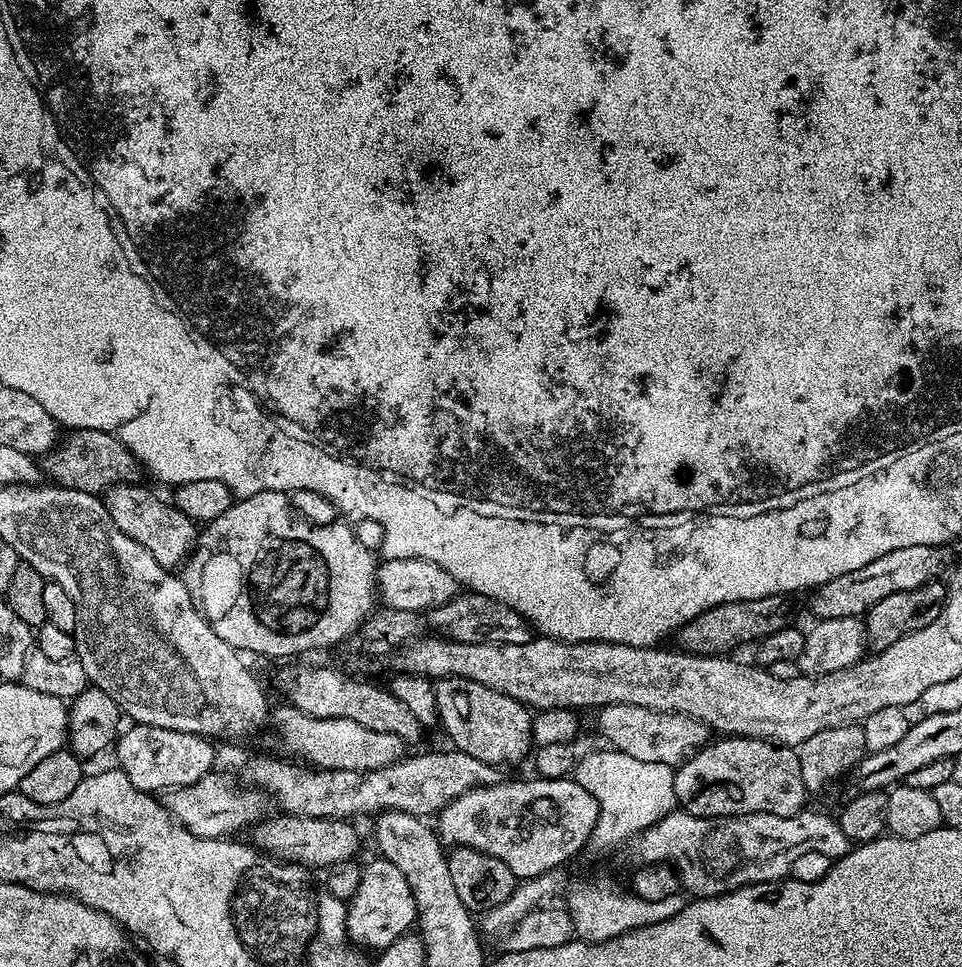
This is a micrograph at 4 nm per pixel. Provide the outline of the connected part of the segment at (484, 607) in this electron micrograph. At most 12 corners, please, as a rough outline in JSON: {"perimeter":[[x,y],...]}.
{"perimeter":[[471,590],[429,608],[433,633],[458,644],[525,644],[522,614]]}

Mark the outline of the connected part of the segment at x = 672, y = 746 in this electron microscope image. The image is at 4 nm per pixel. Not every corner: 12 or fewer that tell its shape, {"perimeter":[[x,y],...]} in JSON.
{"perimeter":[[610,704],[601,734],[640,762],[676,768],[710,740],[677,712]]}

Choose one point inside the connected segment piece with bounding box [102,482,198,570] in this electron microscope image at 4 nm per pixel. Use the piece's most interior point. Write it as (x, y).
(157, 525)

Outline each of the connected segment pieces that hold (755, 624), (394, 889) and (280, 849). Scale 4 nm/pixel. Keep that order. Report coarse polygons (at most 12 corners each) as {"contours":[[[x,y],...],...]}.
{"contours":[[[783,595],[719,604],[675,633],[723,656],[789,627]],[[383,858],[346,904],[349,941],[389,948],[418,920],[410,882]],[[282,814],[251,829],[267,856],[327,870],[360,848],[355,823]]]}

